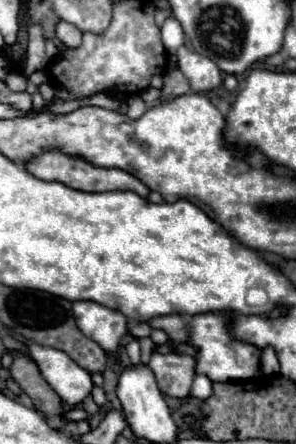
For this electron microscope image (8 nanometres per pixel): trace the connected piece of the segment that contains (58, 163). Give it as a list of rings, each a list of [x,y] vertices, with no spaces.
[[[45,151],[43,155],[39,155],[37,159],[25,163],[25,169],[35,175],[37,179],[43,179],[43,181],[57,181],[57,183],[63,183],[71,189],[79,189],[79,191],[89,191],[89,193],[105,193],[105,191],[135,191],[137,195],[141,197],[147,197],[149,195],[149,189],[147,185],[143,185],[137,177],[129,175],[127,171],[121,171],[121,169],[103,169],[103,167],[95,167],[79,157],[69,157],[69,155],[63,155],[59,151]]]

